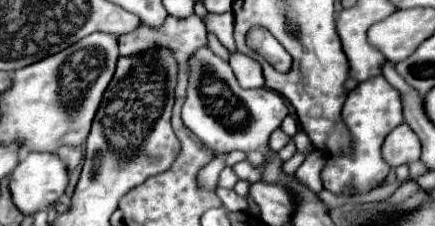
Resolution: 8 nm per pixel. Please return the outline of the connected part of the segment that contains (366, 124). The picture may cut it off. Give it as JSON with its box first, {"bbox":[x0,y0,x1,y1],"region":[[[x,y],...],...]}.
{"bbox":[322,77,404,195],"region":[[[374,77],[360,83],[346,97],[346,103],[342,107],[342,121],[350,131],[352,147],[348,149],[348,153],[326,157],[326,165],[322,169],[322,183],[326,189],[338,195],[366,195],[368,191],[376,189],[390,171],[380,155],[380,145],[394,127],[404,123],[402,99],[398,97],[398,89],[390,87],[384,77]]]}

